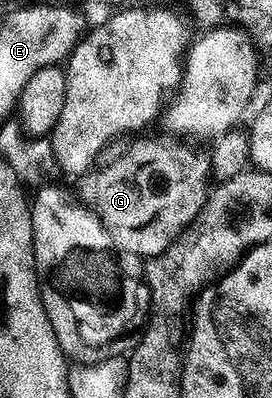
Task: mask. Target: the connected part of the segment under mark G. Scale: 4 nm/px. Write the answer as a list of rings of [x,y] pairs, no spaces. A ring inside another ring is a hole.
[[[143,139],[96,177],[89,203],[120,252],[131,257],[150,257],[161,254],[201,213],[212,186],[213,159],[208,152],[206,155],[179,139]]]

